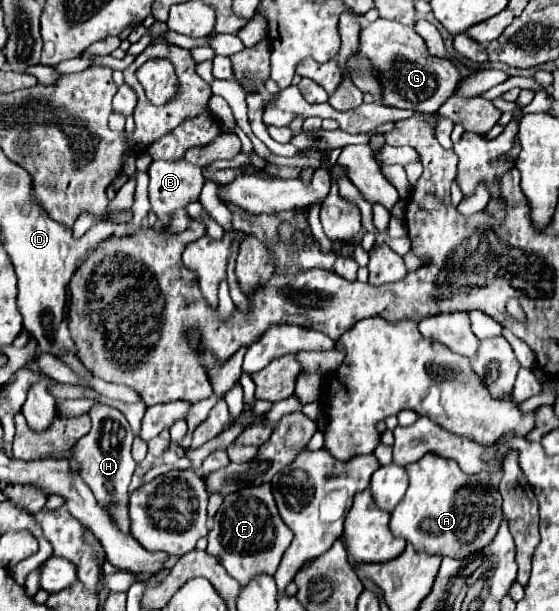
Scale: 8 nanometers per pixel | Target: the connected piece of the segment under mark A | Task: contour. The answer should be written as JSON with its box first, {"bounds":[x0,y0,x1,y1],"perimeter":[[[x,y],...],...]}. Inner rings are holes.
{"bounds":[390,452,504,560],"perimeter":[[[432,452],[424,454],[418,462],[408,464],[406,472],[410,486],[390,518],[390,530],[394,536],[410,542],[416,552],[458,560],[470,556],[472,552],[480,552],[480,548],[486,548],[492,542],[504,518],[498,488],[488,488],[486,482],[482,484],[480,476],[464,474],[454,460]],[[464,488],[484,488],[484,494],[458,494]]]}

